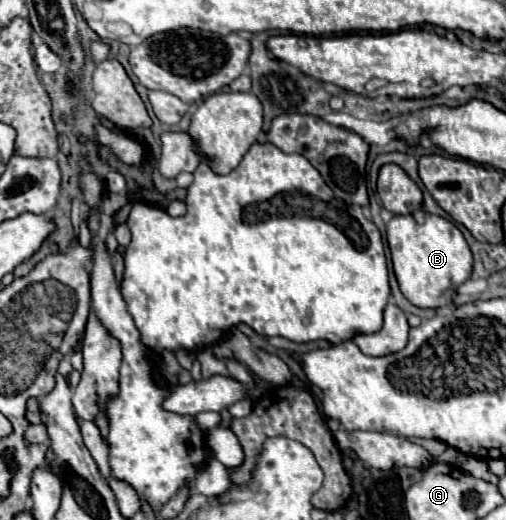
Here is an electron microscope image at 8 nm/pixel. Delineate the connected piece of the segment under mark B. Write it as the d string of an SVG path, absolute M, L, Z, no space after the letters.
M425 213L423 223L417 223L413 215L393 215L387 223L387 243L401 293L417 307L447 307L453 299L447 299L445 293L471 275L473 257L463 233L439 215Z

